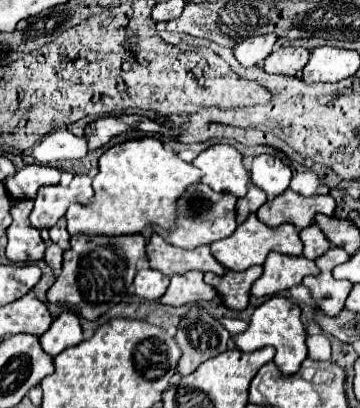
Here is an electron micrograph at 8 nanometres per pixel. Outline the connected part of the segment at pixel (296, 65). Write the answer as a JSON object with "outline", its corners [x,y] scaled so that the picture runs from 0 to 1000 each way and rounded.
{"outline":[[[775,115],[758,125],[736,154],[731,169],[742,179],[786,179],[786,184],[836,184],[842,164],[858,150],[858,125],[847,115]]]}

